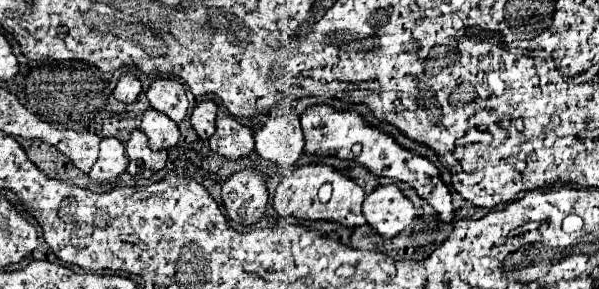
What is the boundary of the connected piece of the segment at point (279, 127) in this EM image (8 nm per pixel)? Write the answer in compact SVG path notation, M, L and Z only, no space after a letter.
M298 114L270 118L256 134L256 152L262 158L280 164L282 168L292 168L300 158L302 150L304 136Z

